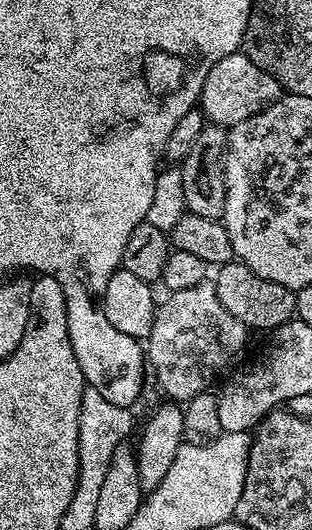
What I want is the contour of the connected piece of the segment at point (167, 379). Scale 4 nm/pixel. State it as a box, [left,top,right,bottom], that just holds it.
[145,281,249,401]

